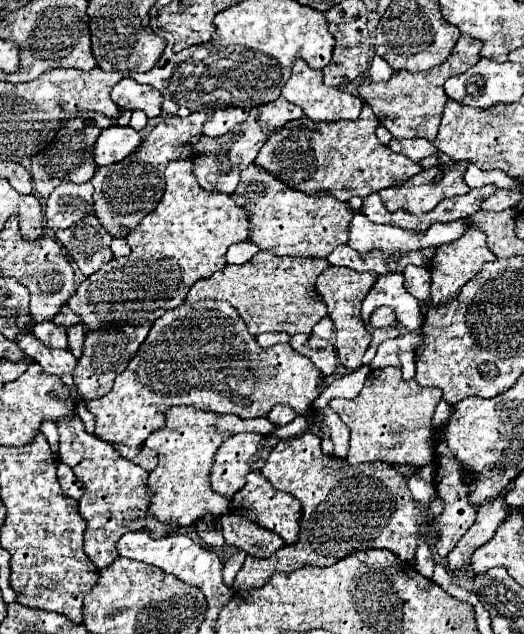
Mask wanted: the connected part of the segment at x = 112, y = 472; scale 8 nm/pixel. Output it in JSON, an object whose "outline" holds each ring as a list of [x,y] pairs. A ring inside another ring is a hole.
{"outline":[[[65,416],[57,422],[59,432],[59,460],[67,464],[75,476],[85,484],[85,496],[79,500],[79,514],[87,520],[85,530],[85,554],[93,560],[93,564],[103,570],[113,560],[119,558],[117,542],[127,532],[147,530],[153,538],[163,538],[175,532],[177,524],[163,524],[155,520],[149,512],[151,492],[147,488],[149,472],[119,456],[119,452],[99,440],[93,434],[87,434],[79,416]]]}

